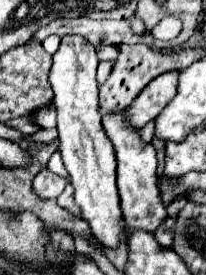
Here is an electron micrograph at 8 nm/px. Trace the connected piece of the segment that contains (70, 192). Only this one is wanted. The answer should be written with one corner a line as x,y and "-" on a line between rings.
70,183
66,185
64,193
58,197
58,205
64,207
64,209
68,209
72,215
80,215
80,207
78,207
76,201
74,201
74,189
72,189

